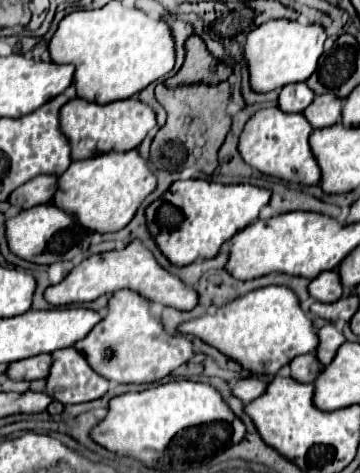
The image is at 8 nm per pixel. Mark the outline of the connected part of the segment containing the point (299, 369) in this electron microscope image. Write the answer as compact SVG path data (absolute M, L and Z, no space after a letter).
M301 355L291 361L291 377L301 383L315 383L315 377L323 371L323 365L315 355Z

